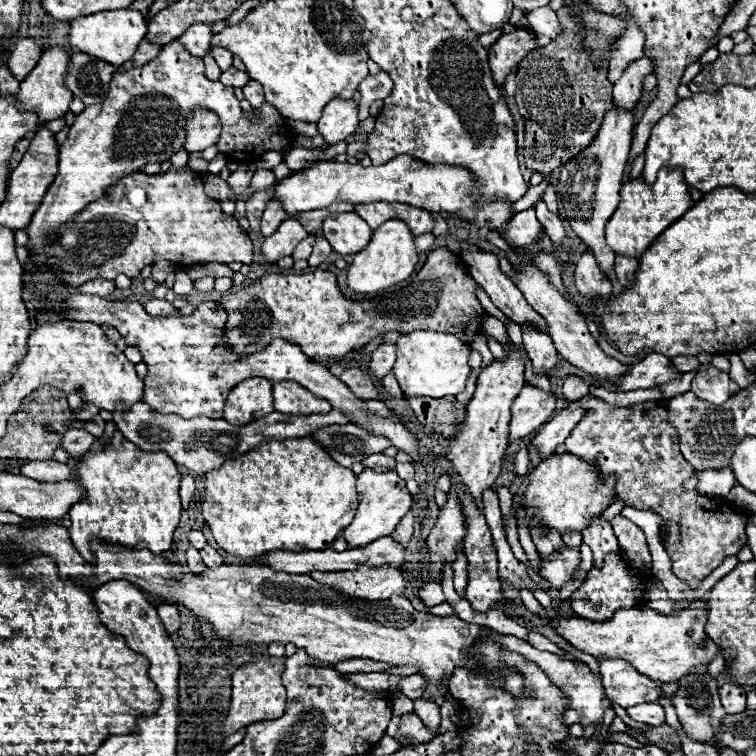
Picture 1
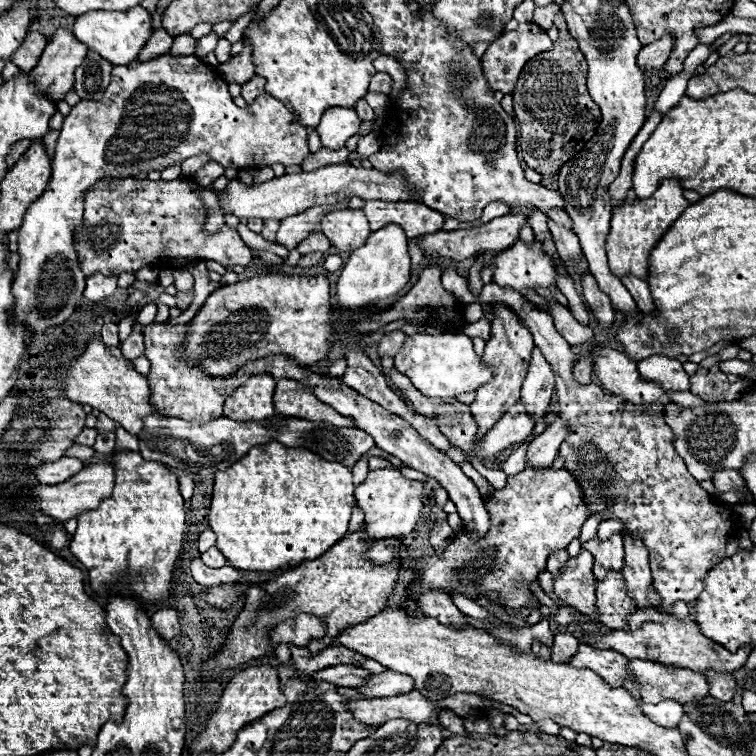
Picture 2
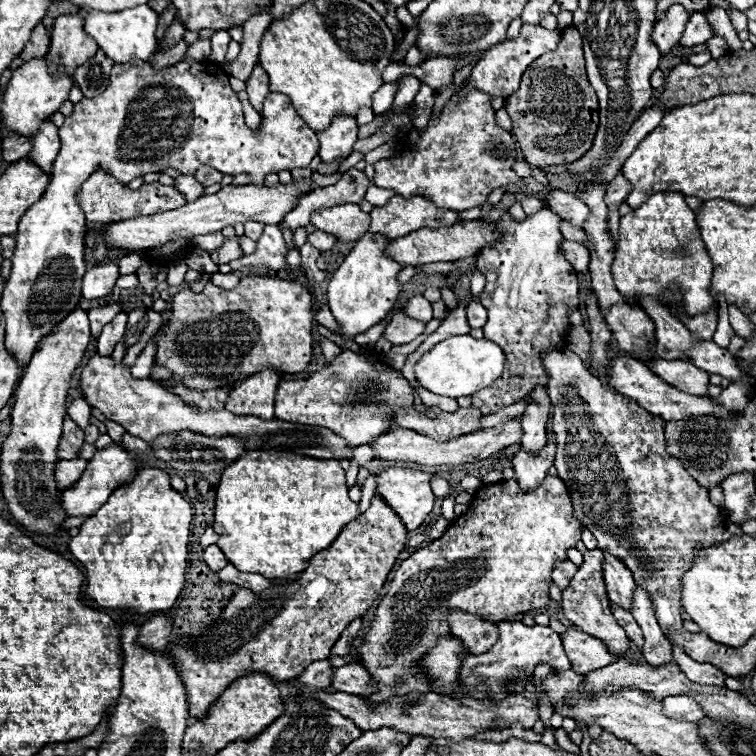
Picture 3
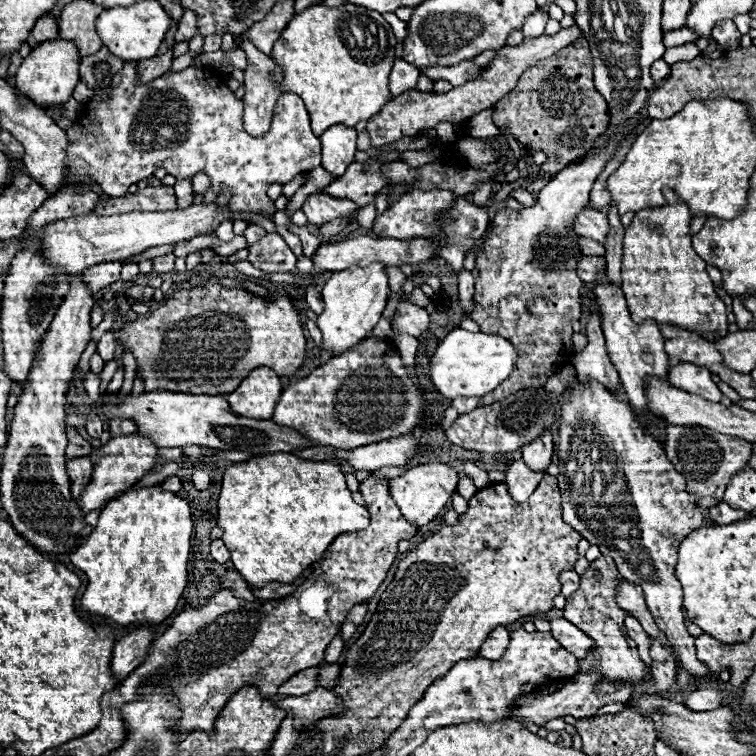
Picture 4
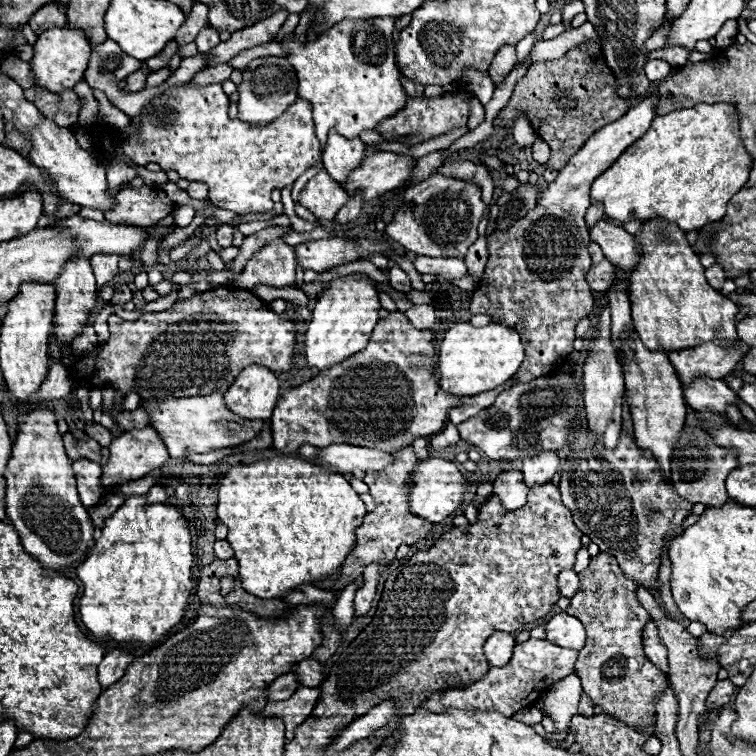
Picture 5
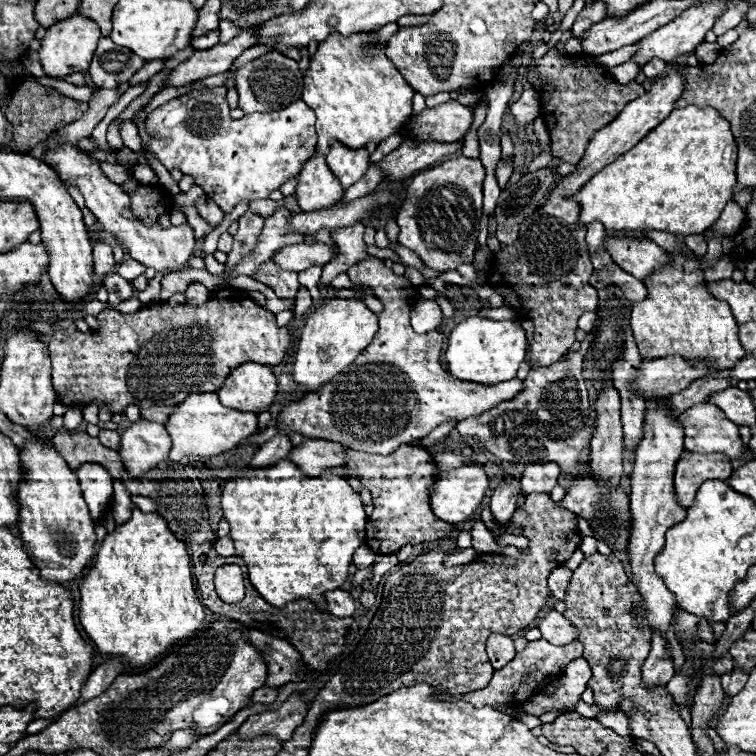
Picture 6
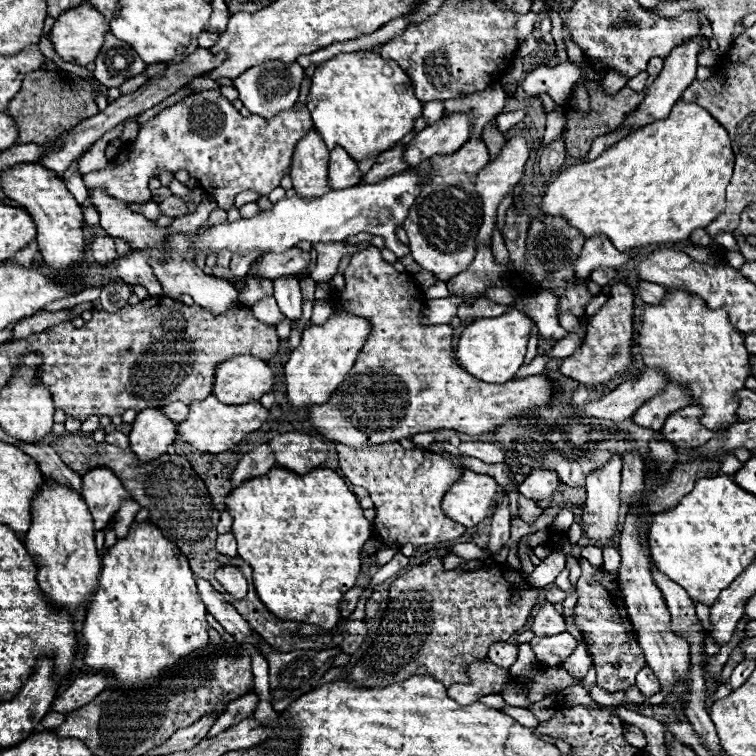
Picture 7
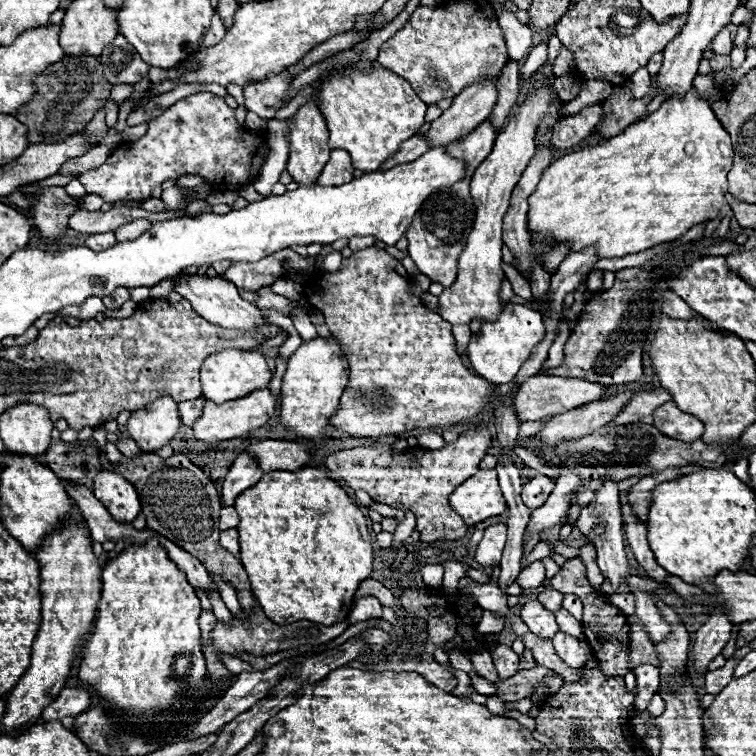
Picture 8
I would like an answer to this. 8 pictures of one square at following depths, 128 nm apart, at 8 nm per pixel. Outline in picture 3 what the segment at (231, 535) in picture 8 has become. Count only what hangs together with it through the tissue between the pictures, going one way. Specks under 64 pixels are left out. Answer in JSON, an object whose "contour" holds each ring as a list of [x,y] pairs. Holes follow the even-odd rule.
{"contour":[[[212,544],[212,546],[204,548],[204,560],[206,560],[206,564],[208,564],[214,572],[222,570],[222,568],[228,564],[228,560],[226,560],[224,552],[222,552],[216,544]]]}

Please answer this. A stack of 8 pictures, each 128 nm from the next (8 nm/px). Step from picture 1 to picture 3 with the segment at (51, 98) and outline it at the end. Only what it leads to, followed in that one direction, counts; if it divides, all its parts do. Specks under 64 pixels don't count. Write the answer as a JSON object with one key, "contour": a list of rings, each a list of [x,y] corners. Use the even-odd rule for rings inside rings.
{"contour":[[[64,14],[56,18],[50,50],[46,54],[50,64],[66,66],[66,72],[72,76],[74,70],[96,52],[96,42],[92,42],[92,38],[88,38],[88,34],[84,32],[82,14]]]}

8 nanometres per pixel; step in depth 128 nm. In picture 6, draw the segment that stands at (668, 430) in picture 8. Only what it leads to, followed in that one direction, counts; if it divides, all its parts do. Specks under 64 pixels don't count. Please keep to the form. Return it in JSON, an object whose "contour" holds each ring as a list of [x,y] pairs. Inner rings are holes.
{"contour":[[[708,402],[688,408],[678,416],[678,422],[684,428],[684,448],[690,452],[720,452],[728,458],[740,458],[750,452],[742,446],[738,426]]]}

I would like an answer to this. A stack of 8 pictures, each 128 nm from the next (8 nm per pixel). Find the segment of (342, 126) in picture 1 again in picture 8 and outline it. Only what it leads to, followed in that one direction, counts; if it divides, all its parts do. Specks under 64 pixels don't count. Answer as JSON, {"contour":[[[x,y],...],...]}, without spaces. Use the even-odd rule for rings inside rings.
{"contour":[[[332,150],[328,164],[318,176],[320,186],[340,186],[354,178],[354,168],[350,162],[350,154],[344,150]]]}

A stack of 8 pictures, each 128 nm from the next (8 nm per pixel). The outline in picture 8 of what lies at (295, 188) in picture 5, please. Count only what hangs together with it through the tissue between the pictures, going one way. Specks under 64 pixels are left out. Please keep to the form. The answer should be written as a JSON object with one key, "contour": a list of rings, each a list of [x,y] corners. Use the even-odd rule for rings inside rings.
{"contour":[[[378,66],[370,74],[352,70],[348,74],[336,74],[322,84],[320,110],[330,130],[330,150],[342,148],[352,156],[356,170],[374,172],[388,156],[396,154],[400,144],[412,138],[424,124],[426,104],[414,94],[404,78]]]}

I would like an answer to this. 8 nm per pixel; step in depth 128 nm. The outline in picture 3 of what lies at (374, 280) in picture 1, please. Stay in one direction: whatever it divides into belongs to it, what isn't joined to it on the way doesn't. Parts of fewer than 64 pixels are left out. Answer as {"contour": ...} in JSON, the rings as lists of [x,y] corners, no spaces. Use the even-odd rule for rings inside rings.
{"contour":[[[364,234],[352,252],[344,258],[344,262],[334,272],[332,280],[328,282],[328,306],[332,310],[332,316],[340,324],[340,332],[344,336],[356,336],[360,332],[366,332],[394,308],[400,284],[396,282],[396,276],[400,272],[400,264],[384,256],[384,244],[388,240],[378,234]]]}

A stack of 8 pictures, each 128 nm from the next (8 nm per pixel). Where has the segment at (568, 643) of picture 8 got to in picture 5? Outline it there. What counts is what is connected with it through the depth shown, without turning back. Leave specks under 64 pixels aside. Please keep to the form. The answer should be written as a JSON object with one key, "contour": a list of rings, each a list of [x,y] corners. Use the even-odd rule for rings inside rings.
{"contour":[[[530,638],[528,642],[516,644],[514,654],[510,662],[504,668],[490,668],[488,674],[468,686],[468,688],[458,688],[458,690],[446,690],[446,692],[436,692],[432,698],[428,698],[422,708],[430,712],[440,712],[444,708],[460,708],[460,710],[496,710],[500,714],[512,716],[514,712],[532,706],[546,690],[552,686],[556,680],[562,680],[564,676],[574,672],[574,662],[578,658],[576,650],[556,646],[548,640],[534,640]]]}

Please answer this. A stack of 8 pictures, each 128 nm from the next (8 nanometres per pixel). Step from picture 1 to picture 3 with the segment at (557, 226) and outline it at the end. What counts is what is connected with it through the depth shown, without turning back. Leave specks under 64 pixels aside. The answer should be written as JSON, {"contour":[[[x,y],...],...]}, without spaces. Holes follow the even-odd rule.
{"contour":[[[564,242],[564,256],[566,260],[574,266],[576,272],[586,274],[588,272],[588,264],[590,264],[590,252],[586,246],[582,244],[574,244],[574,242]]]}

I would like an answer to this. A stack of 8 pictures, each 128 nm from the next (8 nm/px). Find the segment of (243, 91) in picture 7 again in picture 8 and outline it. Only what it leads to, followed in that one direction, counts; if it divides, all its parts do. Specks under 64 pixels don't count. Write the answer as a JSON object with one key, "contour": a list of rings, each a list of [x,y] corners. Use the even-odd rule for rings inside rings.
{"contour":[[[272,74],[272,80],[252,82],[244,86],[246,108],[256,112],[260,118],[272,120],[274,114],[284,106],[282,98],[290,88],[290,82],[292,78],[286,78],[284,74]]]}

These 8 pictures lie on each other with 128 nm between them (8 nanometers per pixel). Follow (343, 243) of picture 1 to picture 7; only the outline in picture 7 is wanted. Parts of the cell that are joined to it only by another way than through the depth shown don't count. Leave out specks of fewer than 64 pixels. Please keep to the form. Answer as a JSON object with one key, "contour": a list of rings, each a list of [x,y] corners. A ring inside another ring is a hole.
{"contour":[[[314,128],[308,130],[308,134],[304,134],[304,138],[296,144],[292,158],[294,160],[290,166],[290,176],[292,176],[294,190],[302,198],[320,196],[330,190],[328,176],[326,176],[330,150],[320,140]]]}

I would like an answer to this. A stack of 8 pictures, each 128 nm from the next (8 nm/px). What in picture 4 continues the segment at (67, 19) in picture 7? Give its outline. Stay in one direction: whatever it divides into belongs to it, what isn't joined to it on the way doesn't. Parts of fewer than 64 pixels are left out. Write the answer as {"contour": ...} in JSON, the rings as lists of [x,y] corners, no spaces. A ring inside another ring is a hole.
{"contour":[[[60,38],[46,40],[42,44],[38,44],[30,52],[30,56],[24,58],[22,66],[16,72],[16,90],[18,90],[18,94],[34,100],[40,108],[66,104],[68,98],[72,96],[76,84],[80,82],[78,66],[80,66],[80,52],[70,40],[60,40]]]}

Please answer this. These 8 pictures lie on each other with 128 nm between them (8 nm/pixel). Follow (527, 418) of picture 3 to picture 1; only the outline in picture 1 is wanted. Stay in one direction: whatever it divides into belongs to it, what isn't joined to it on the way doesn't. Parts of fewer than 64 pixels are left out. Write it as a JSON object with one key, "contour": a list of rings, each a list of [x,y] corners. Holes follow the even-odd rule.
{"contour":[[[522,326],[522,334],[524,346],[532,360],[532,372],[536,376],[548,376],[548,372],[556,364],[556,348],[552,344],[552,338],[530,326]]]}

